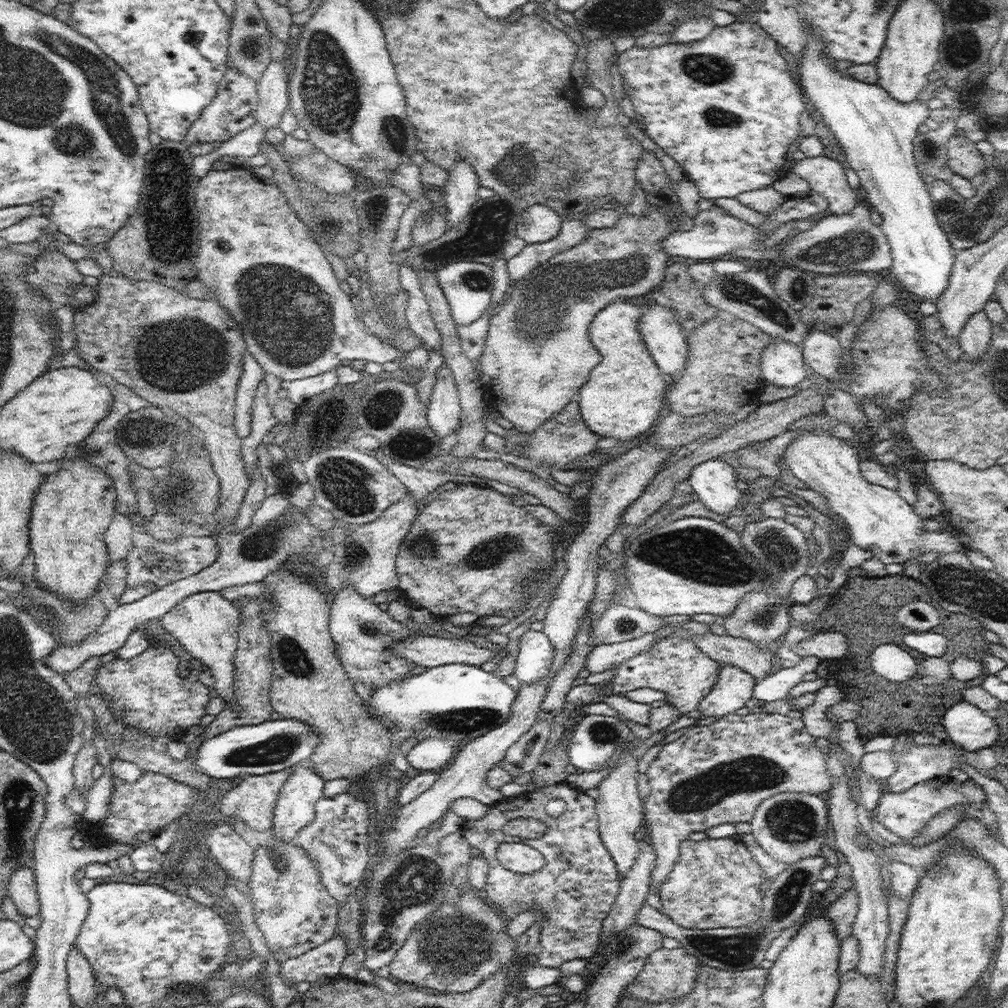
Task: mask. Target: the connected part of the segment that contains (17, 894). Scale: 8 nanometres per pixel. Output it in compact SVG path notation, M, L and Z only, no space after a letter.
M18 868L16 874L10 878L8 890L20 915L39 914L40 903L33 868Z

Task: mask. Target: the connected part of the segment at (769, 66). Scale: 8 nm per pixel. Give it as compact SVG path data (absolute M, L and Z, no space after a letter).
M754 19L744 22L736 21L728 26L715 25L715 29L706 38L691 43L672 41L669 44L656 46L656 48L644 48L644 50L635 45L630 50L618 54L616 64L619 68L619 76L622 77L623 89L629 92L627 95L634 105L635 112L641 116L642 130L682 166L687 179L698 186L701 197L714 200L734 198L741 192L771 186L773 182L785 175L788 170L786 152L801 130L799 118L805 109L806 99L800 84L792 79L786 60L778 52L777 42Z

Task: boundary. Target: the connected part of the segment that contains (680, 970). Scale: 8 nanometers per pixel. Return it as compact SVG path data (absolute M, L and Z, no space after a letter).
M684 948L666 949L653 952L636 975L636 978L625 988L622 995L630 995L634 998L648 1002L664 1002L678 1000L685 994L692 992L694 983L698 976L698 969L702 963L693 954L688 954Z

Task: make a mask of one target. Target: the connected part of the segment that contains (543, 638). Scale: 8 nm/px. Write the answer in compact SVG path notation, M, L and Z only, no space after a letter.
M529 629L520 637L520 651L513 674L520 682L532 684L550 672L555 652L551 640L544 631Z

